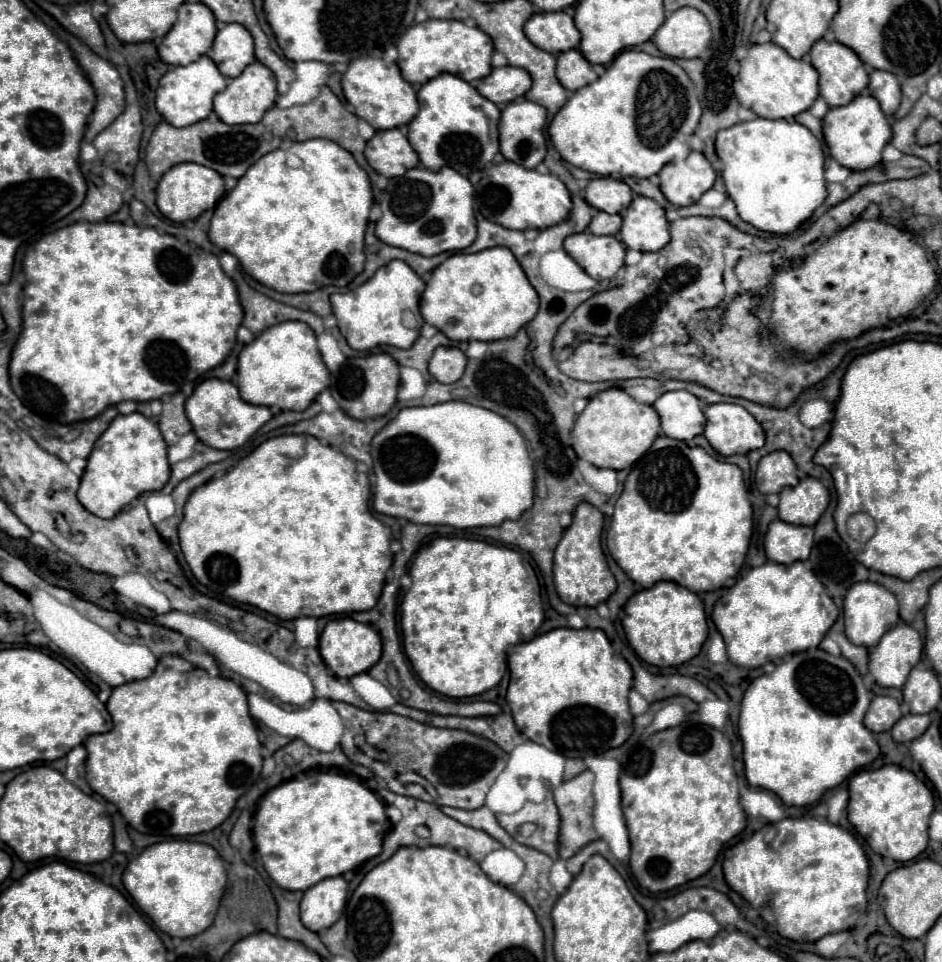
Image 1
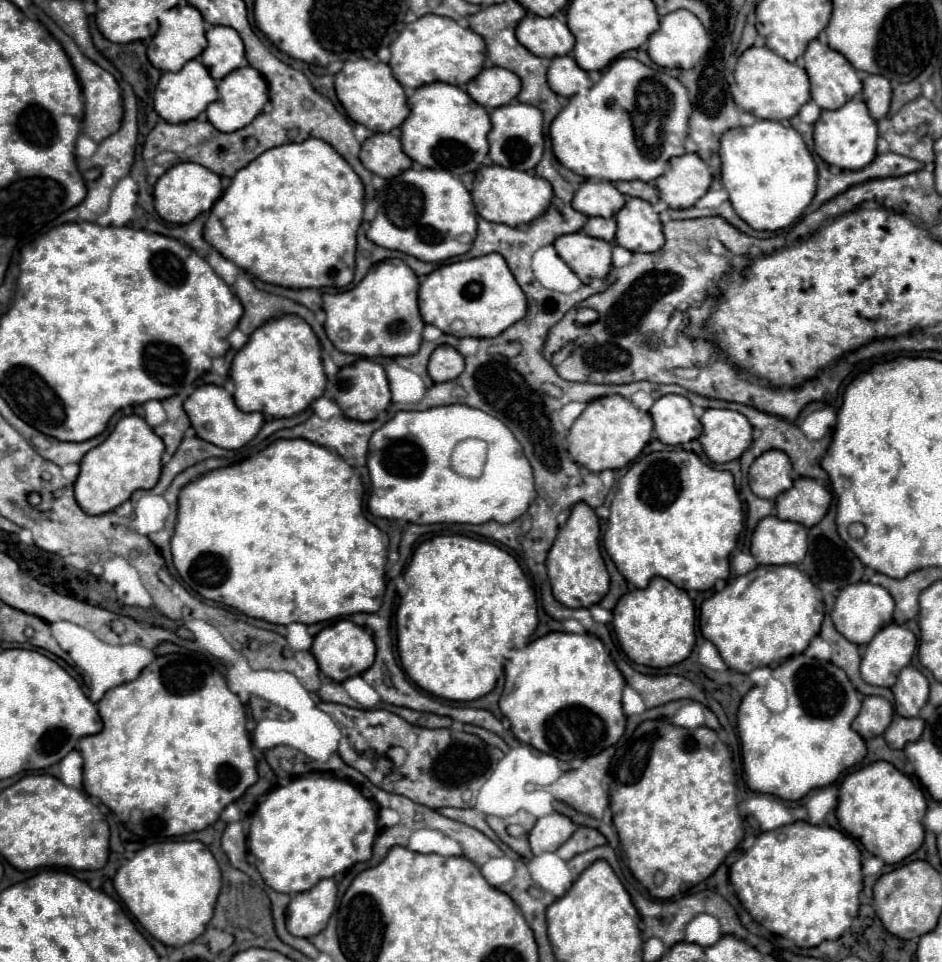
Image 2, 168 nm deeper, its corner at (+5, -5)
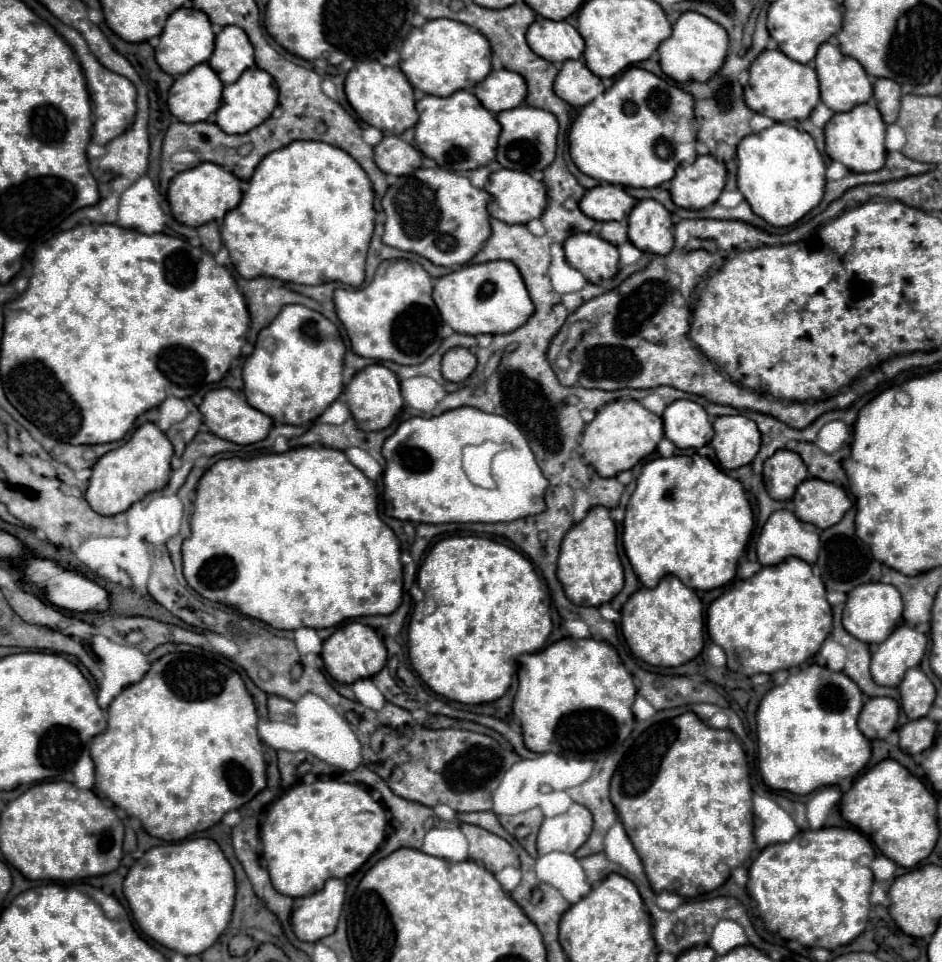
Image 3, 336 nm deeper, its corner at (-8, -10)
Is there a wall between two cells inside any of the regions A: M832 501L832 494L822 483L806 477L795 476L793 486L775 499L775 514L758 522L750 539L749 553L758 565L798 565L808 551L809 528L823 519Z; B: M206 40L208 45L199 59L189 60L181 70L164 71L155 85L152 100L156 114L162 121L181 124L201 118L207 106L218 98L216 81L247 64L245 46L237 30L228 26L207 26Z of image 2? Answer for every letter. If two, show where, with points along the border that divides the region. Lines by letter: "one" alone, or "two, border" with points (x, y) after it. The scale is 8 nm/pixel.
A: two, border (775, 514), (777, 517), (788, 521), (800, 522), (808, 528)
B: two, border (198, 60), (204, 65), (215, 81)

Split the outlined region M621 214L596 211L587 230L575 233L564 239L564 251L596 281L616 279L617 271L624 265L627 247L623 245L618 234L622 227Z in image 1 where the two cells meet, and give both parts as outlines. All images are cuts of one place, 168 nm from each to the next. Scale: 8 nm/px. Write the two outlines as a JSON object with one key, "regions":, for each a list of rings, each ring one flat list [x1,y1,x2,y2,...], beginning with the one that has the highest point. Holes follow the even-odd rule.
{"regions":[[[596,211,588,224,587,231,597,236,618,236,622,222,621,214]],[[587,230,564,239,564,251,596,281,616,279,627,247,618,236,597,236]]]}

